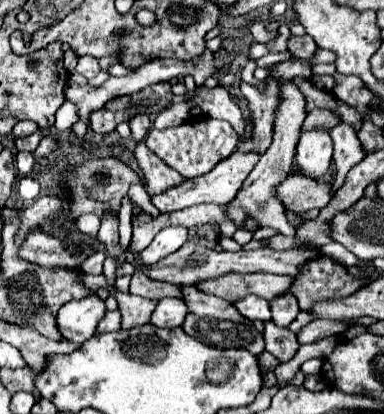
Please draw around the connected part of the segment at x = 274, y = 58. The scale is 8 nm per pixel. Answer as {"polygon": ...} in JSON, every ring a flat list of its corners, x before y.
{"polygon":[[289,51,281,53,269,53,261,58,256,59,256,64,257,67,267,67,291,58,293,58,293,55]]}

